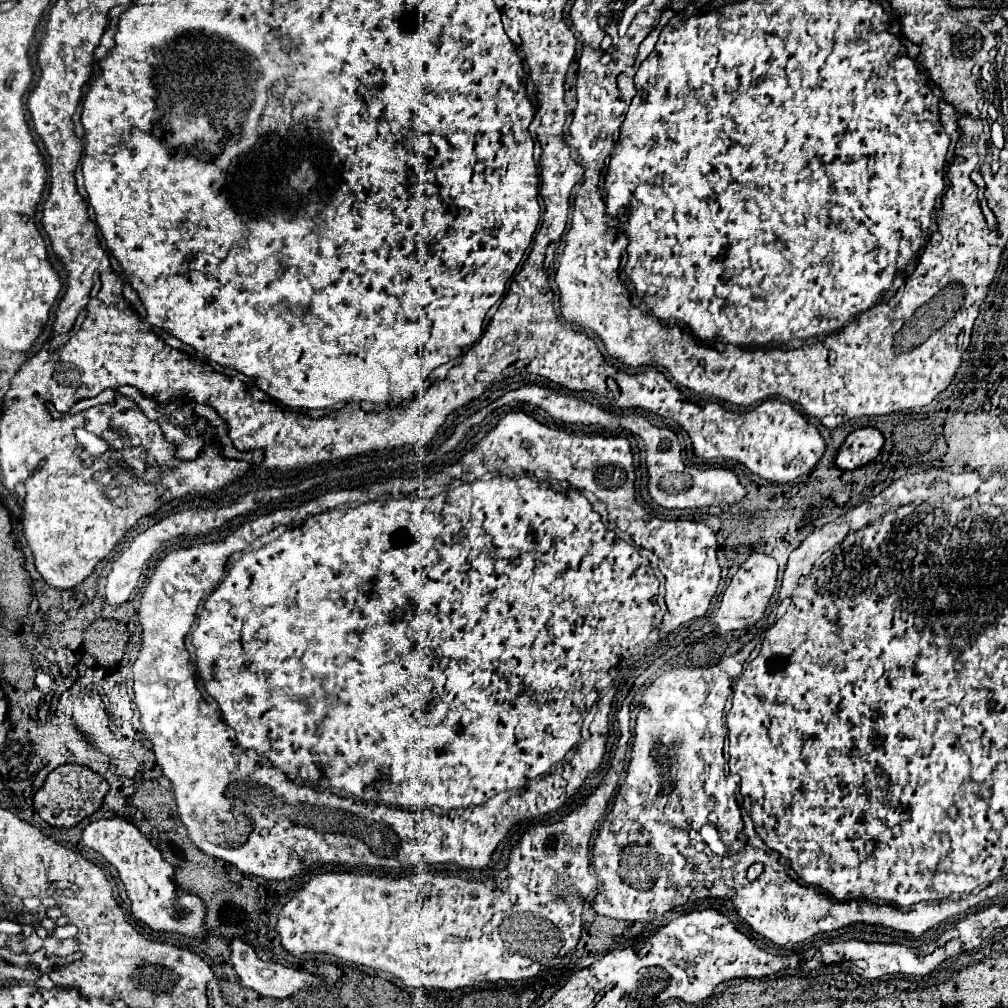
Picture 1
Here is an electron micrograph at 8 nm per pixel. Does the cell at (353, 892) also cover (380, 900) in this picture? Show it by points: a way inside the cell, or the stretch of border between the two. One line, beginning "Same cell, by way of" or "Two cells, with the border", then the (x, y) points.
Same cell, by way of (361, 907)

